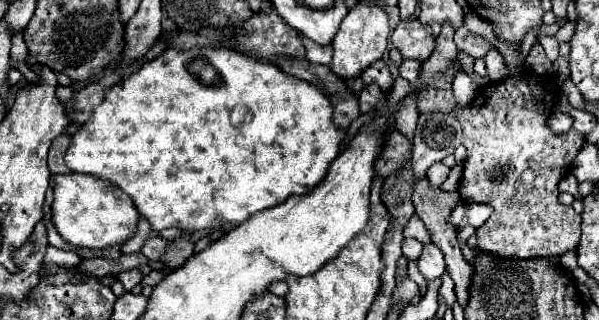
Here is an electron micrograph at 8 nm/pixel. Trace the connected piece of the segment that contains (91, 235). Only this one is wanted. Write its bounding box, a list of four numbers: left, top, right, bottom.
[52,173,138,249]

